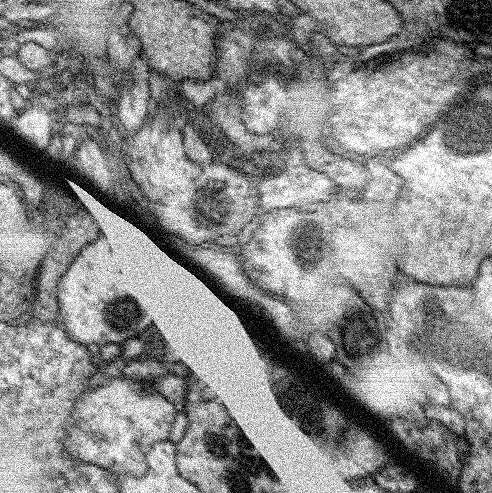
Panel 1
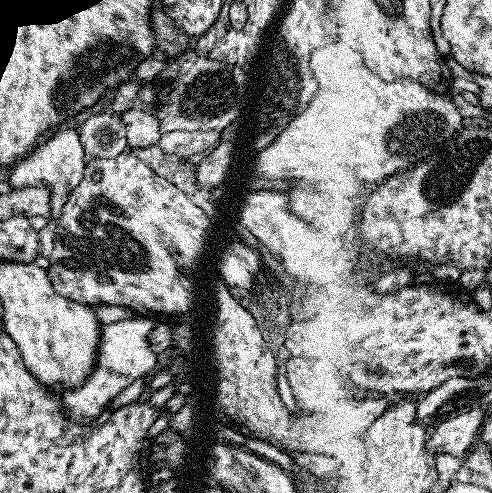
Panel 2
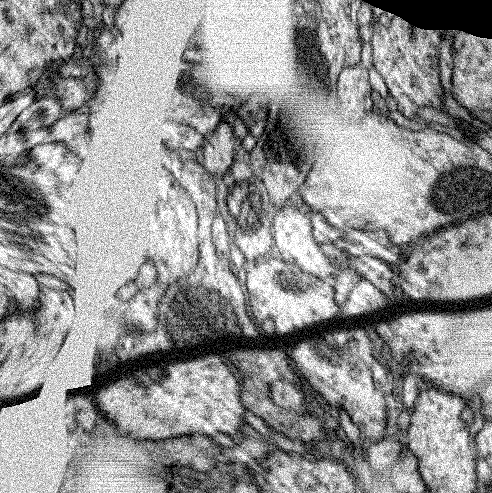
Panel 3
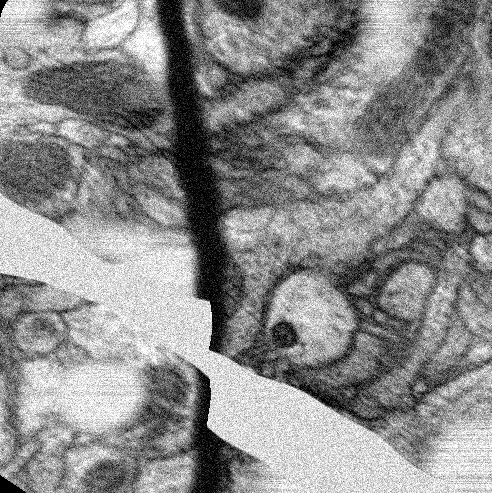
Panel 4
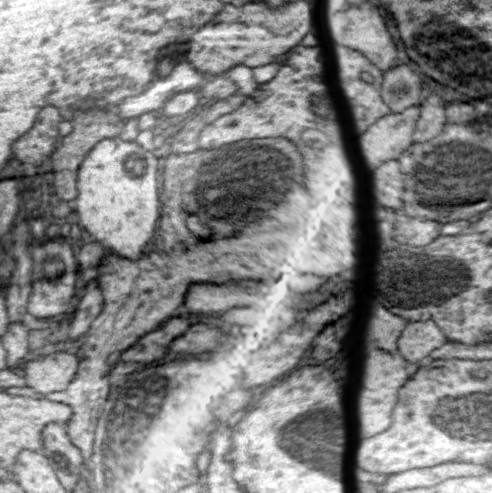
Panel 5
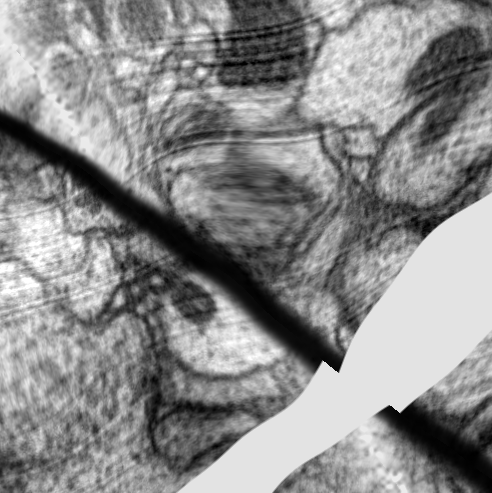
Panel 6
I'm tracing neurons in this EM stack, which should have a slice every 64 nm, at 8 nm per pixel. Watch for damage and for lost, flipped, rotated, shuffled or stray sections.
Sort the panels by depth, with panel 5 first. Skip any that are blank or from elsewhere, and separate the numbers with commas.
5, 4, 2, 6, 3, 1

